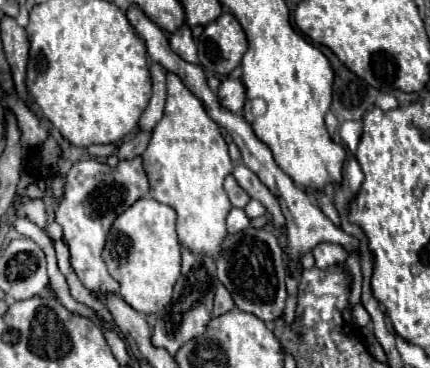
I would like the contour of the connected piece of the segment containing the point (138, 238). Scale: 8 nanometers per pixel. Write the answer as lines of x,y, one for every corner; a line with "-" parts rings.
139,198
119,214
109,230
103,262
111,278
119,282
119,296
137,312
155,314
167,306
181,272
181,244
175,232
175,210
153,198

